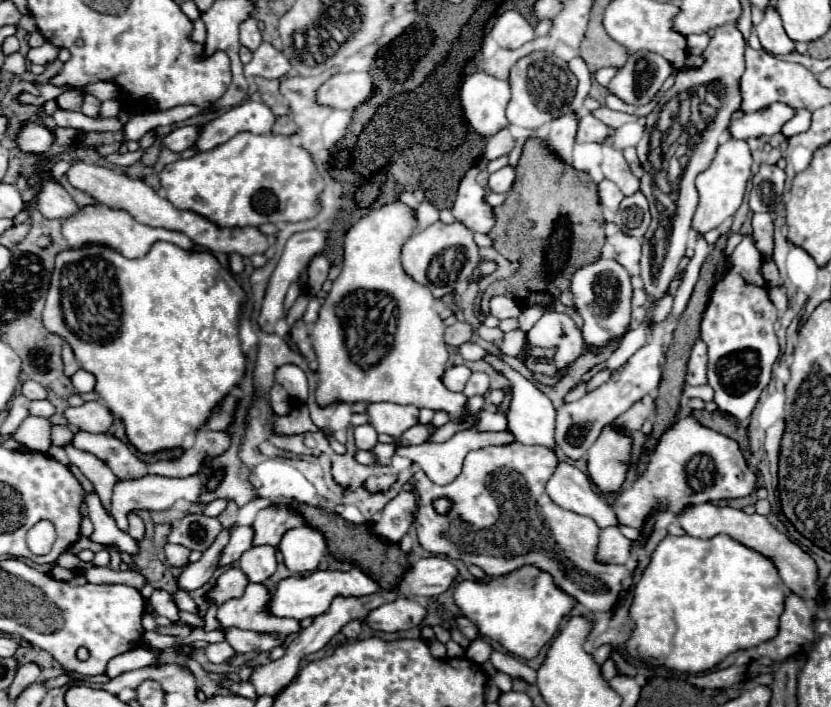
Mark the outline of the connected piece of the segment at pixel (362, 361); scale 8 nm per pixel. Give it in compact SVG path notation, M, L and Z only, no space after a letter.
M396 201L370 211L346 233L342 273L334 281L332 291L322 305L318 321L310 327L312 347L318 357L318 387L314 395L320 407L328 407L332 403L390 401L414 405L418 409L444 411L454 423L460 423L466 415L472 415L466 407L468 397L464 393L450 391L442 383L448 351L442 339L444 321L434 310L443 308L443 302L432 297L420 283L414 283L414 279L410 279L400 265L400 249L416 225L418 223L412 219L412 211L404 203Z

